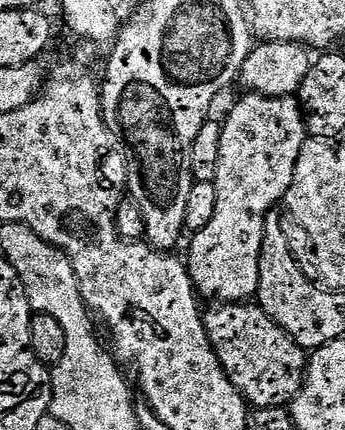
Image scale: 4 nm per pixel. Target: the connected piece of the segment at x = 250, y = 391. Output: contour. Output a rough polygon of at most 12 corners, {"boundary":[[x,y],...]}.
{"boundary":[[260,306],[204,319],[247,405],[269,410],[301,390],[301,348]]}

